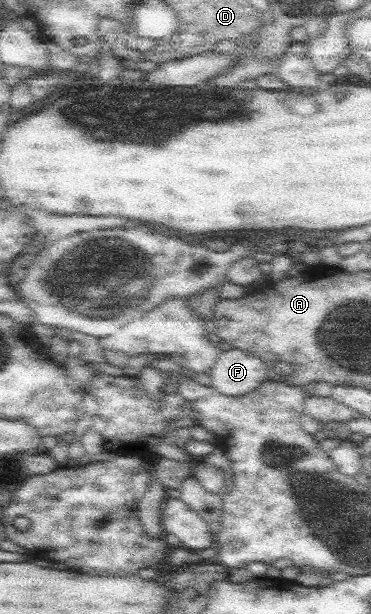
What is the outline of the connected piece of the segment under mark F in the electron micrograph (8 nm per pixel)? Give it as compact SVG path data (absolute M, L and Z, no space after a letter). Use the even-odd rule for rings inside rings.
M233 348L221 351L208 376L214 389L236 397L259 388L269 379L267 374L267 364L259 356Z

